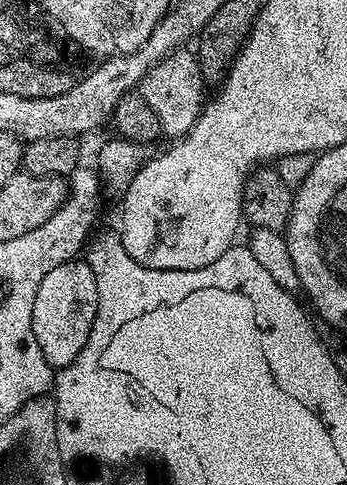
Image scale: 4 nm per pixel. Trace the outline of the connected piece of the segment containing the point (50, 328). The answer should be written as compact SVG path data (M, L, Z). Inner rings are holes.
M75 258L66 264L60 264L43 277L34 300L32 327L43 355L52 367L64 369L77 358L78 352L89 339L97 308L97 277L85 259Z

